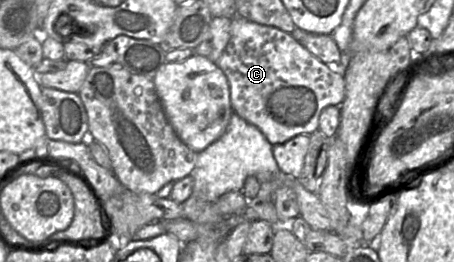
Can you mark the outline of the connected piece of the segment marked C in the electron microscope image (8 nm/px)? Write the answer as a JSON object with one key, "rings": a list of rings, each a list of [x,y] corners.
{"rings":[[[238,16],[232,18],[229,42],[214,63],[227,78],[233,112],[257,127],[271,145],[282,144],[300,134],[312,134],[318,129],[321,111],[329,105],[340,106],[345,97],[343,74],[332,71],[291,33]]]}

